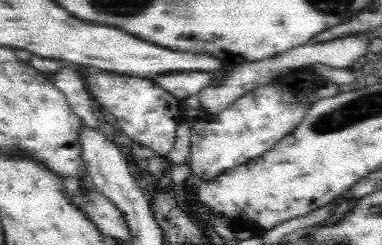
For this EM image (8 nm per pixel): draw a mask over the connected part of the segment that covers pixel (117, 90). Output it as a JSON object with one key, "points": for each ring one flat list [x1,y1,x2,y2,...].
{"points":[[95,73,84,78,98,108,114,115,123,133,133,142,152,149,157,156,167,156,173,149,175,130,180,124,181,98,171,95,147,78,123,77,117,73]]}

